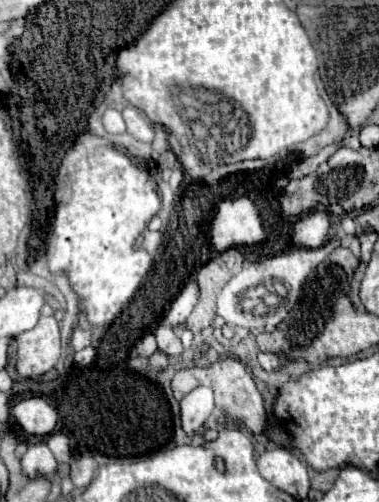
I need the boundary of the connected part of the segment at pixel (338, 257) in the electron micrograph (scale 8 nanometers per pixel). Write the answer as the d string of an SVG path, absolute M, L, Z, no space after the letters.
M337 247L337 249L329 255L329 261L341 265L349 275L353 275L355 269L359 267L359 259L357 259L347 247Z

